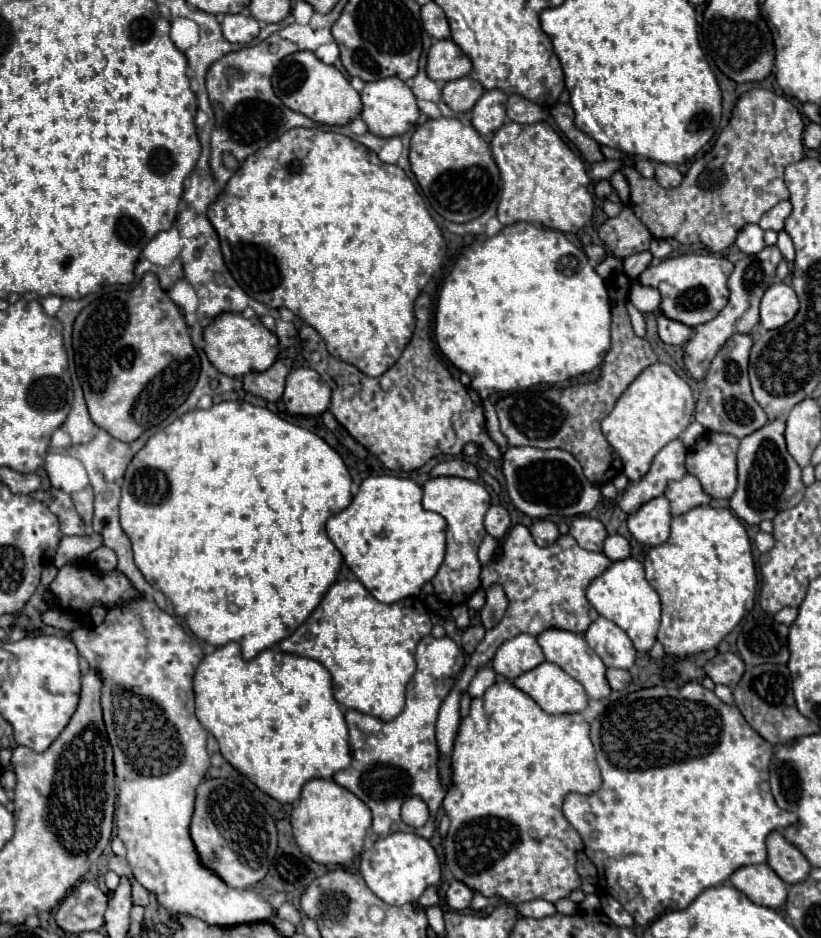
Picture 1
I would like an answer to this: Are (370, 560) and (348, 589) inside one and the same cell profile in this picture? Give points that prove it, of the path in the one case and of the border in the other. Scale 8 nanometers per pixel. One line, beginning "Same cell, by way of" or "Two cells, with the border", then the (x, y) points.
Two cells, with the border (353, 577), (359, 579), (361, 584), (383, 604), (393, 604), (393, 602), (398, 602), (408, 597), (419, 596)

